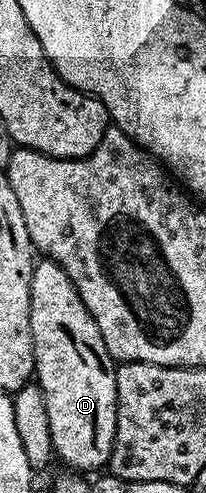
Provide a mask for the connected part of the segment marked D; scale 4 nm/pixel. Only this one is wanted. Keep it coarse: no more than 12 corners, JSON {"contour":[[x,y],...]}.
{"contour":[[52,259],[31,268],[34,378],[58,462],[111,462],[115,368]]}

